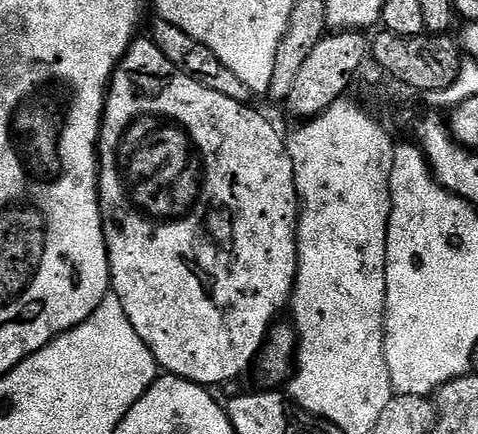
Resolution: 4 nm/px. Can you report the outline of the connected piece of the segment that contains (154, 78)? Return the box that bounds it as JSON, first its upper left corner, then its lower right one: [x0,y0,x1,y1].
[97,39,299,387]

